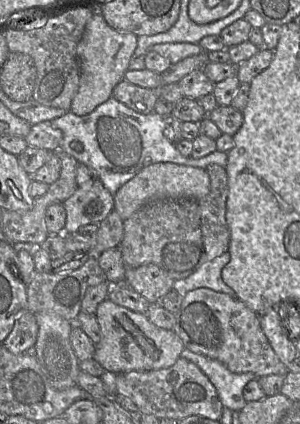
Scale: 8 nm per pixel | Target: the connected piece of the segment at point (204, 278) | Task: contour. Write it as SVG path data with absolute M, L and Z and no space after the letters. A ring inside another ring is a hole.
M227 251L201 265L187 278L174 281L173 289L185 296L186 293L197 288L209 288L213 291L225 293L236 298L235 292L221 278L221 271L229 260L230 254Z

